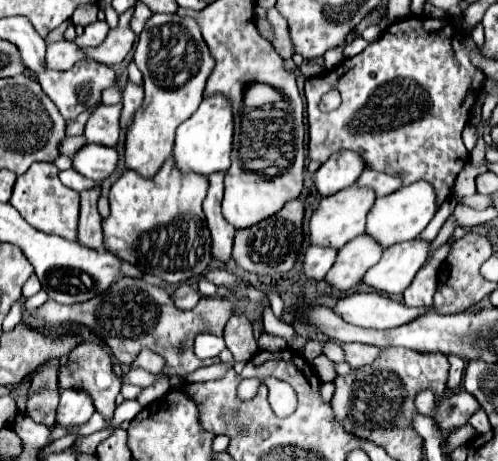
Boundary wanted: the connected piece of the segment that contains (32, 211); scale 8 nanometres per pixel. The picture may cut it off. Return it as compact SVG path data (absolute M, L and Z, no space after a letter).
M35 162L25 174L17 176L17 182L15 182L13 196L11 196L9 204L15 206L19 210L19 214L25 216L25 220L33 228L37 228L41 232L49 232L49 234L57 234L57 236L75 240L81 196L79 196L79 192L63 186L57 174L59 174L57 166L53 166L49 162Z

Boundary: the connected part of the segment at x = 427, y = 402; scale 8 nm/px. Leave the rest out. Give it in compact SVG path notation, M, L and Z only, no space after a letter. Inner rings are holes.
M421 390L415 396L415 408L417 408L417 412L429 416L433 412L433 408L435 408L435 394L433 394L433 390Z

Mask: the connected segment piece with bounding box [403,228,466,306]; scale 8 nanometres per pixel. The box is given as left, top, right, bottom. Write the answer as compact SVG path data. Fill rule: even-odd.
M456 228L449 241L441 248L437 248L437 252L431 256L431 260L421 268L421 272L417 272L415 280L403 292L407 306L431 306L433 304L433 294L437 288L437 270L443 264L443 260L447 258L447 252L449 252L452 242L465 234L466 231L462 228Z

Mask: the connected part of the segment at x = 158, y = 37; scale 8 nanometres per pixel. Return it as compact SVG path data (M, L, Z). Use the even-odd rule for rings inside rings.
M153 14L139 34L135 64L143 74L145 100L127 128L125 166L151 178L171 156L177 126L199 108L215 60L209 54L195 18L181 14Z

